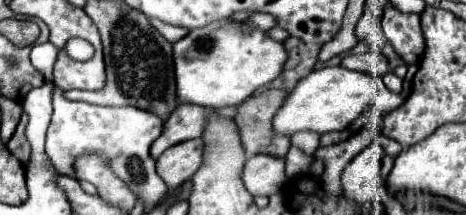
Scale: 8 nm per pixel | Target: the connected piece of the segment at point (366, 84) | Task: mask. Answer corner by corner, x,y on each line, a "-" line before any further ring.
342,65
316,69
298,81
294,91
280,107
280,111
274,115
274,123
272,123
274,131
282,135
292,135
304,129
316,131
320,135
328,131
342,131
350,127
352,121
358,119
358,115
370,103
372,89
374,89
374,77
370,73
350,71

